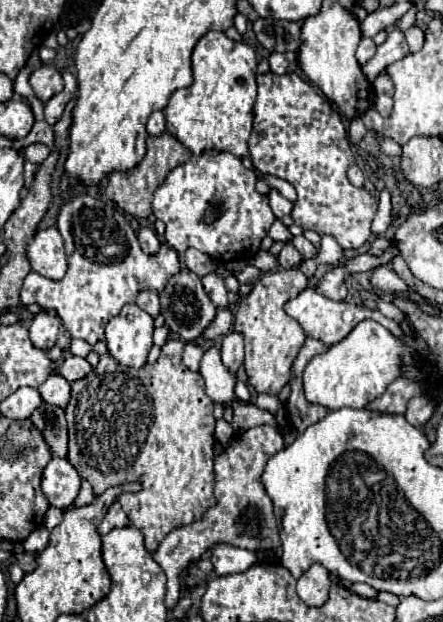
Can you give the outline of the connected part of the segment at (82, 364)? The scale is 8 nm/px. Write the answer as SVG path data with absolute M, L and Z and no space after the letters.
M68 355L68 357L62 361L60 369L58 369L58 373L60 373L68 383L74 383L74 381L86 377L90 371L92 371L90 363L88 363L86 359L74 357L74 355Z

